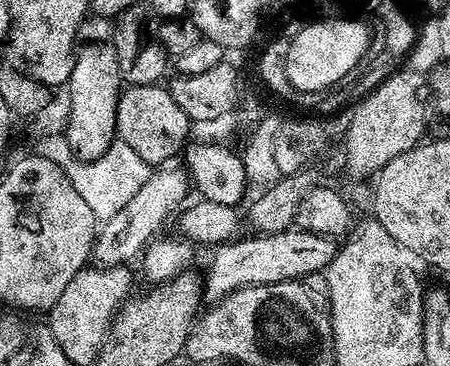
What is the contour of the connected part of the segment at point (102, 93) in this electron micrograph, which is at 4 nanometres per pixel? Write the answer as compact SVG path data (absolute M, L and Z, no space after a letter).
M87 16L78 30L74 51L74 67L70 73L70 115L66 118L64 133L74 157L91 162L108 150L116 140L116 104L122 77L116 64L114 22L106 16Z

